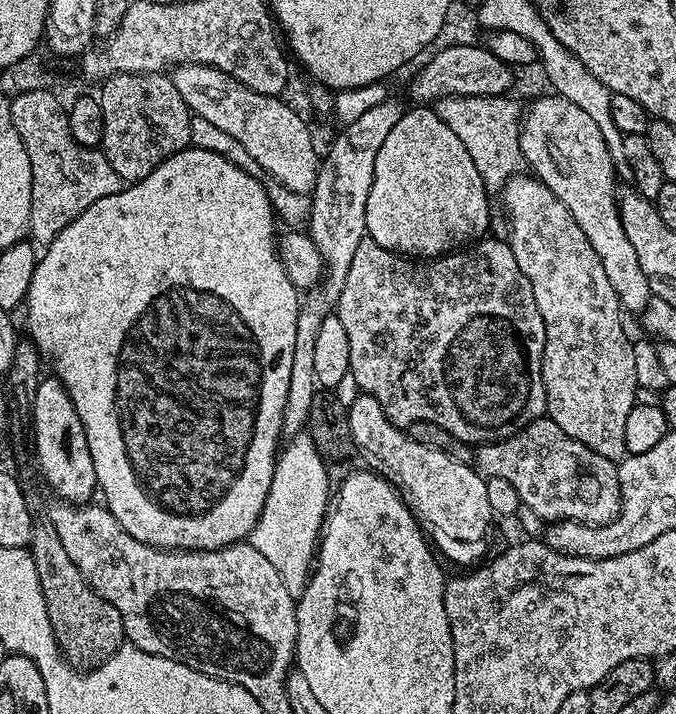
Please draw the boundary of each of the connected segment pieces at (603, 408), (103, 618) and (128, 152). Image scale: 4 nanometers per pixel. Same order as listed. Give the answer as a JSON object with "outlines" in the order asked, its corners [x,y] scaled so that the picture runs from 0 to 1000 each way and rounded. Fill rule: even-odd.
{"outlines":[[[[765,244],[756,246],[751,256],[743,265],[746,275],[746,291],[751,296],[751,326],[749,335],[751,343],[760,350],[760,363],[766,366],[766,373],[778,389],[784,389],[784,401],[790,401],[790,423],[796,423],[796,434],[802,440],[802,451],[808,457],[808,479],[805,480],[805,494],[802,496],[802,535],[808,541],[808,573],[809,587],[818,588],[843,613],[861,619],[861,625],[873,625],[879,636],[891,636],[891,641],[902,641],[913,647],[929,637],[926,630],[926,584],[932,574],[944,564],[941,555],[941,493],[935,489],[935,482],[929,478],[929,465],[923,461],[925,444],[920,441],[917,419],[914,412],[908,412],[908,401],[902,401],[902,389],[896,389],[896,378],[891,378],[891,367],[885,356],[879,356],[879,345],[873,345],[873,333],[861,328],[861,317],[849,311],[843,294],[831,289],[831,283],[808,262],[800,252],[794,252],[791,245]]],[[[59,720],[49,727],[41,768],[50,782],[50,798],[56,798],[56,815],[62,815],[74,877],[90,916],[109,936],[129,938],[151,933],[151,927],[163,923],[186,899],[180,860],[121,810],[115,793],[104,787],[104,776],[98,776],[92,754],[86,754],[86,742],[80,742],[80,731],[74,731],[70,721]]],[[[176,101],[146,119],[151,148],[151,199],[154,220],[169,232],[179,254],[216,249],[234,231],[284,202],[281,176],[286,161],[269,132],[247,105],[234,101]]]]}

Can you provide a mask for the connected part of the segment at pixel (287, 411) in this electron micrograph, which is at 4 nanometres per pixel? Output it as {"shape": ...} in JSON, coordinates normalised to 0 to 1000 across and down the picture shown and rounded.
{"shape":[[[568,140],[564,146],[550,146],[540,157],[533,157],[521,171],[496,193],[488,210],[469,237],[466,261],[462,263],[457,279],[457,305],[453,311],[456,326],[476,356],[479,367],[479,388],[466,403],[457,405],[445,422],[441,440],[441,455],[436,464],[433,511],[429,515],[429,542],[425,548],[423,571],[419,576],[419,602],[422,612],[430,613],[448,604],[457,585],[459,567],[470,552],[467,525],[464,524],[466,475],[470,473],[470,461],[482,443],[490,441],[497,431],[500,417],[512,398],[512,385],[518,378],[519,363],[530,350],[530,339],[541,335],[541,277],[547,277],[547,255],[553,255],[553,227],[559,221],[559,210],[565,210],[565,199],[571,199],[577,182],[595,165],[601,155],[601,146],[592,140]]]}

